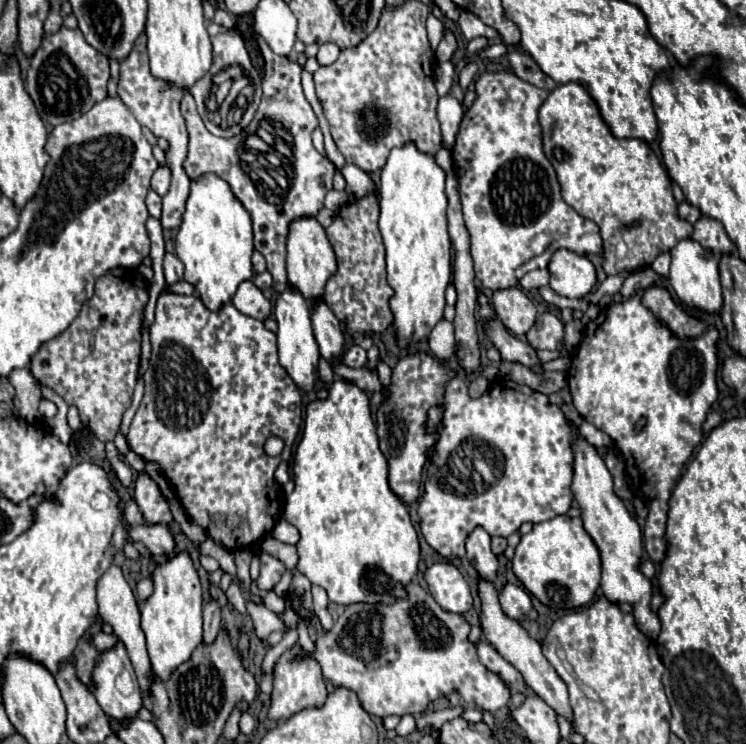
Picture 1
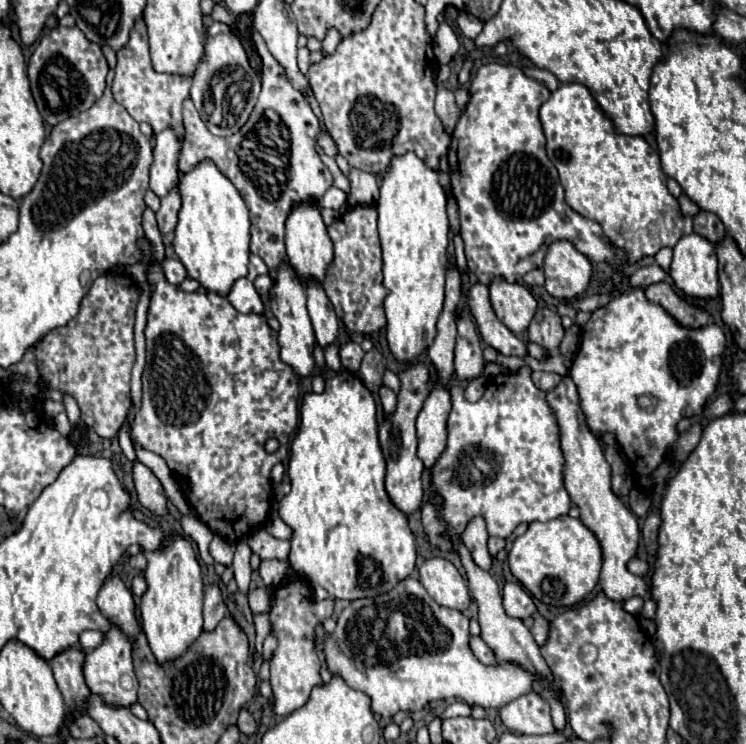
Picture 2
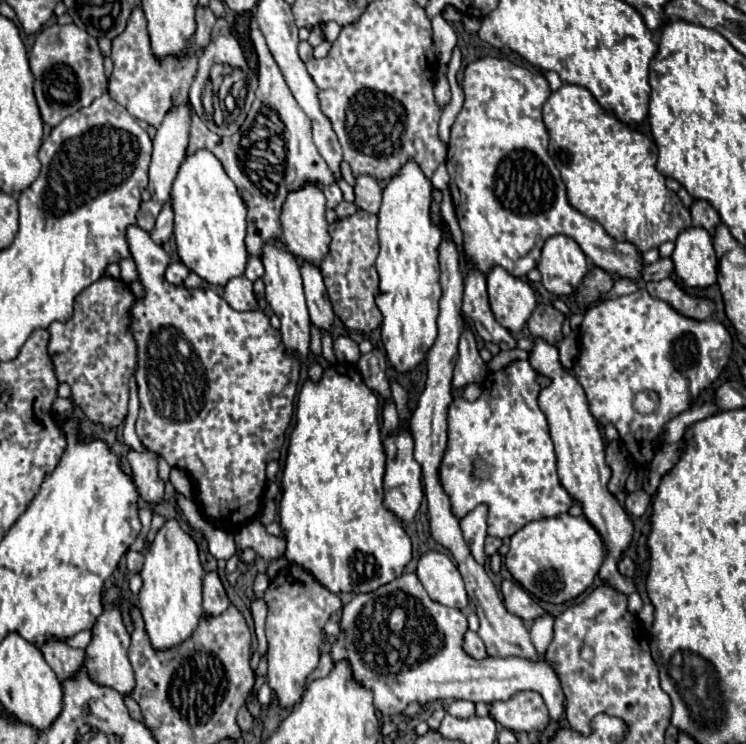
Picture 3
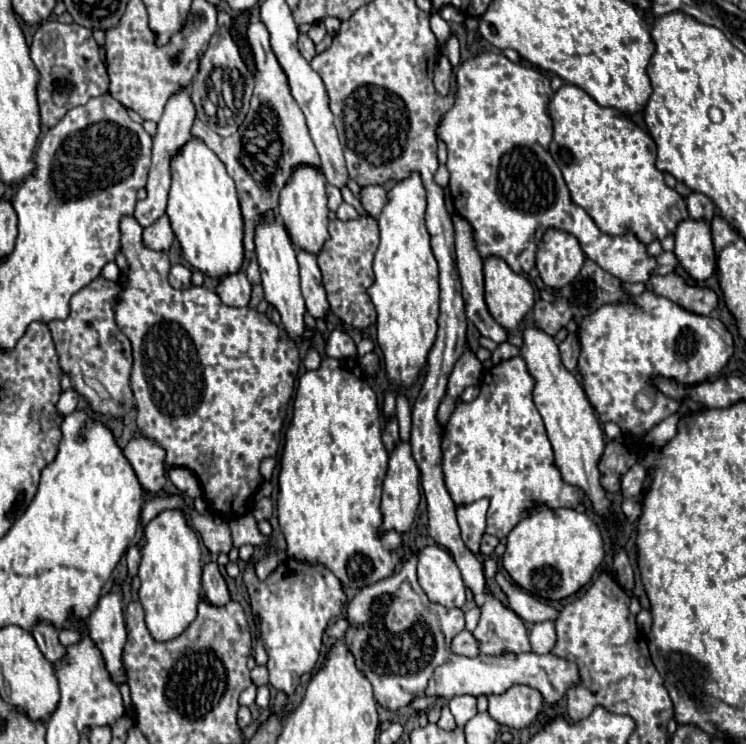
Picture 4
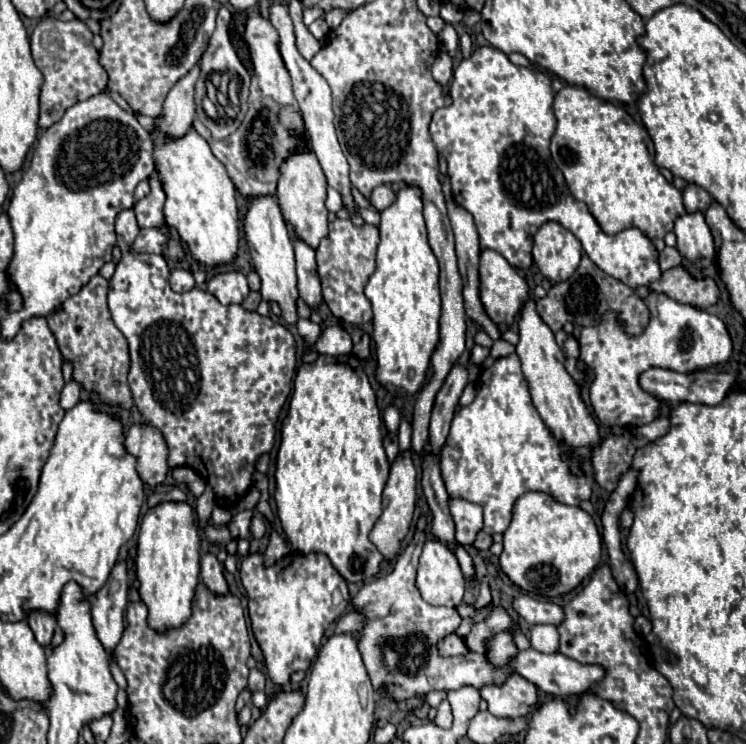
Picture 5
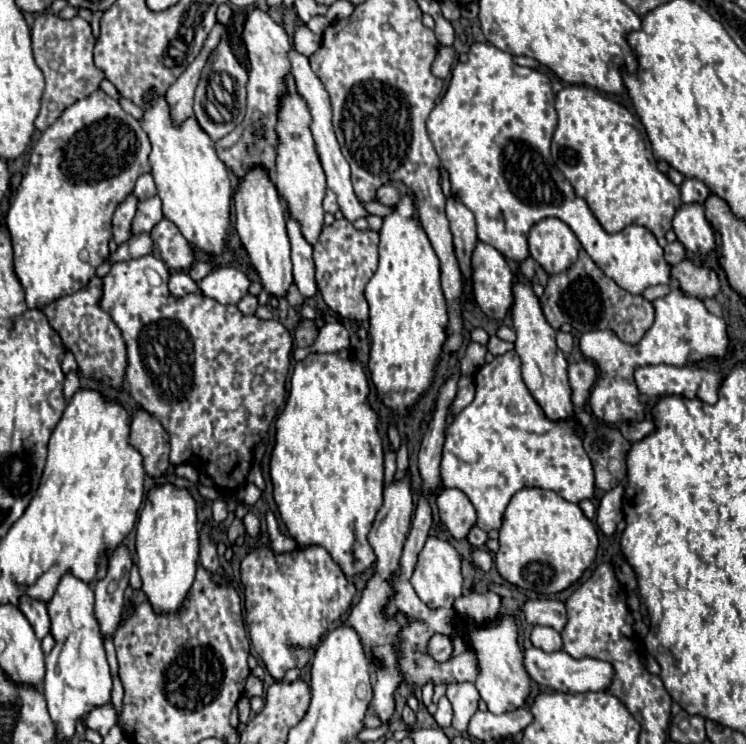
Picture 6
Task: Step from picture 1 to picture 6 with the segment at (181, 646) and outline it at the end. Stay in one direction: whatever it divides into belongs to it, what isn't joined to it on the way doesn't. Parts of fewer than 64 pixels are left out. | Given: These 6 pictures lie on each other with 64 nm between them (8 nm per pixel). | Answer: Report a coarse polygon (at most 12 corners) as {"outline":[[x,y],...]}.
{"outline":[[150,490],[136,524],[142,592],[178,614],[198,566],[196,502]]}

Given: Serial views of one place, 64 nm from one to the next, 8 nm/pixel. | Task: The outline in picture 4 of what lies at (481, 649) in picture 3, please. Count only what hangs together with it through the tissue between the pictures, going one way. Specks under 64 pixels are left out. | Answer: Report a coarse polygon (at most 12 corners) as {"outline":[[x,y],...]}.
{"outline":[[464,630],[452,640],[452,650],[478,656],[480,642]]}

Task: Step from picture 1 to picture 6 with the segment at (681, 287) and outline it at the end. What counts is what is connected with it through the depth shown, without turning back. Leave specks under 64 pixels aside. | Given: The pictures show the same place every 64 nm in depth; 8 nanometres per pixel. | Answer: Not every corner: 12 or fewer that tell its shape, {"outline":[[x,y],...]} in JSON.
{"outline":[[684,204],[672,228],[686,252],[708,256],[714,230],[700,204]]}

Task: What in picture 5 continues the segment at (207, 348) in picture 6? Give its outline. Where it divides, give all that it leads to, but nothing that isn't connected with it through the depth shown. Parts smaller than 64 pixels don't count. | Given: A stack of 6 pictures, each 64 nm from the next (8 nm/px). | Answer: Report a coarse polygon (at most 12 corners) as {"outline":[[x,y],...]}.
{"outline":[[116,218],[108,308],[170,468],[234,508],[298,366],[280,322],[156,288]]}

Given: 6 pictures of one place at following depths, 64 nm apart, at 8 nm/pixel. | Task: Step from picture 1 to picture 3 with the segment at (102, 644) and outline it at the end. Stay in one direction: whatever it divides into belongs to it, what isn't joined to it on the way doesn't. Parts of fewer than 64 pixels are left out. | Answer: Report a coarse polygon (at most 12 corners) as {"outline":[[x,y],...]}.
{"outline":[[90,630],[78,632],[68,638],[72,648],[87,648],[92,638]]}

